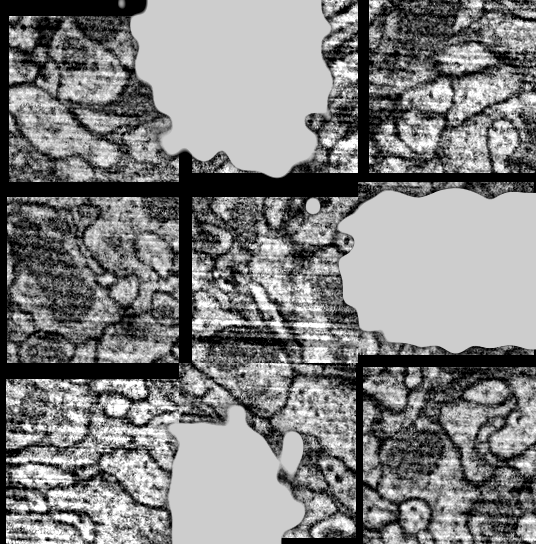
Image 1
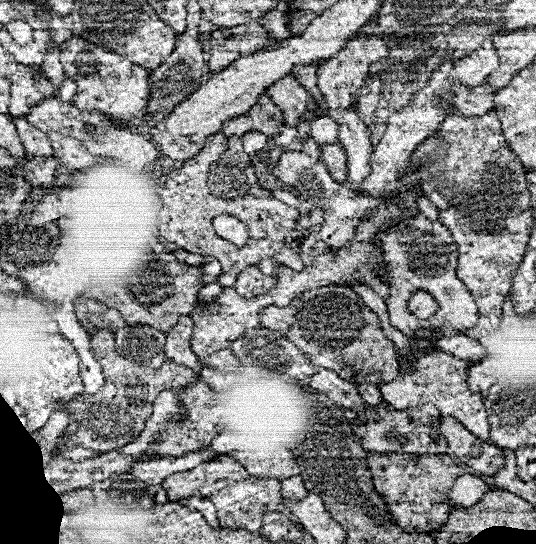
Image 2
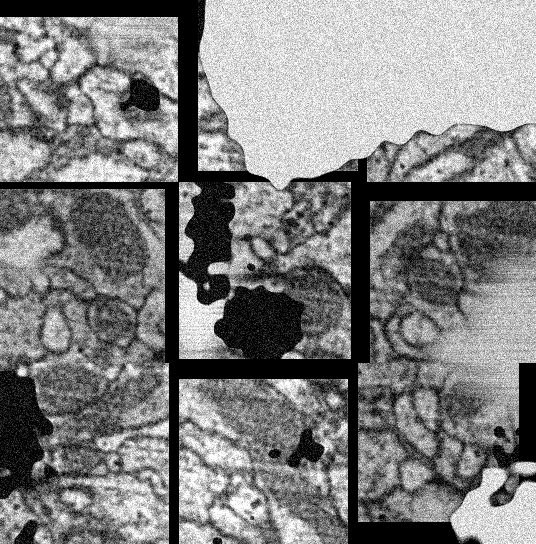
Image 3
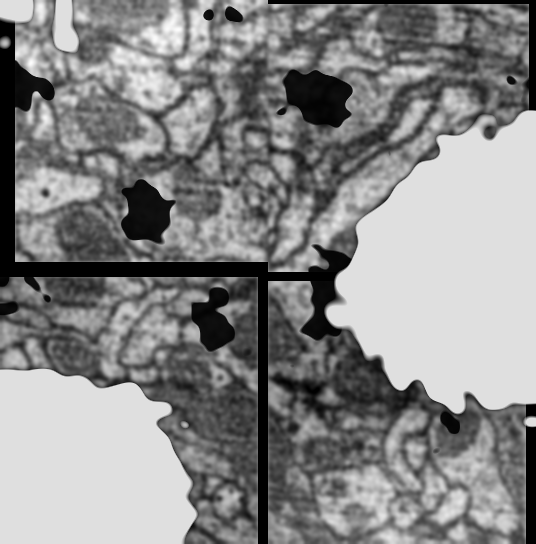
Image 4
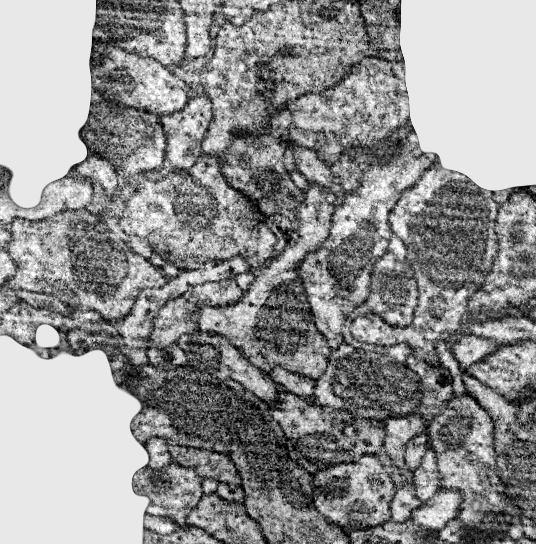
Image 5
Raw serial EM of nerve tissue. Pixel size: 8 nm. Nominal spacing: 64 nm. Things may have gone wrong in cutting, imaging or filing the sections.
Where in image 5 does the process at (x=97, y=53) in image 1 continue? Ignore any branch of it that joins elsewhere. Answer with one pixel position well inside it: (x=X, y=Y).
(x=134, y=82)

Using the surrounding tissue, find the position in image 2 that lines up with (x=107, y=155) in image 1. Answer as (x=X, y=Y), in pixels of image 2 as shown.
(x=135, y=155)

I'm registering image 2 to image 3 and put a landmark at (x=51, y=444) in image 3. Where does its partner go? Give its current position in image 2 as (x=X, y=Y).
(x=97, y=483)

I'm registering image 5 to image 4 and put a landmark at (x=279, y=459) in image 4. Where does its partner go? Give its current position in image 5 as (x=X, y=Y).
(x=278, y=457)

